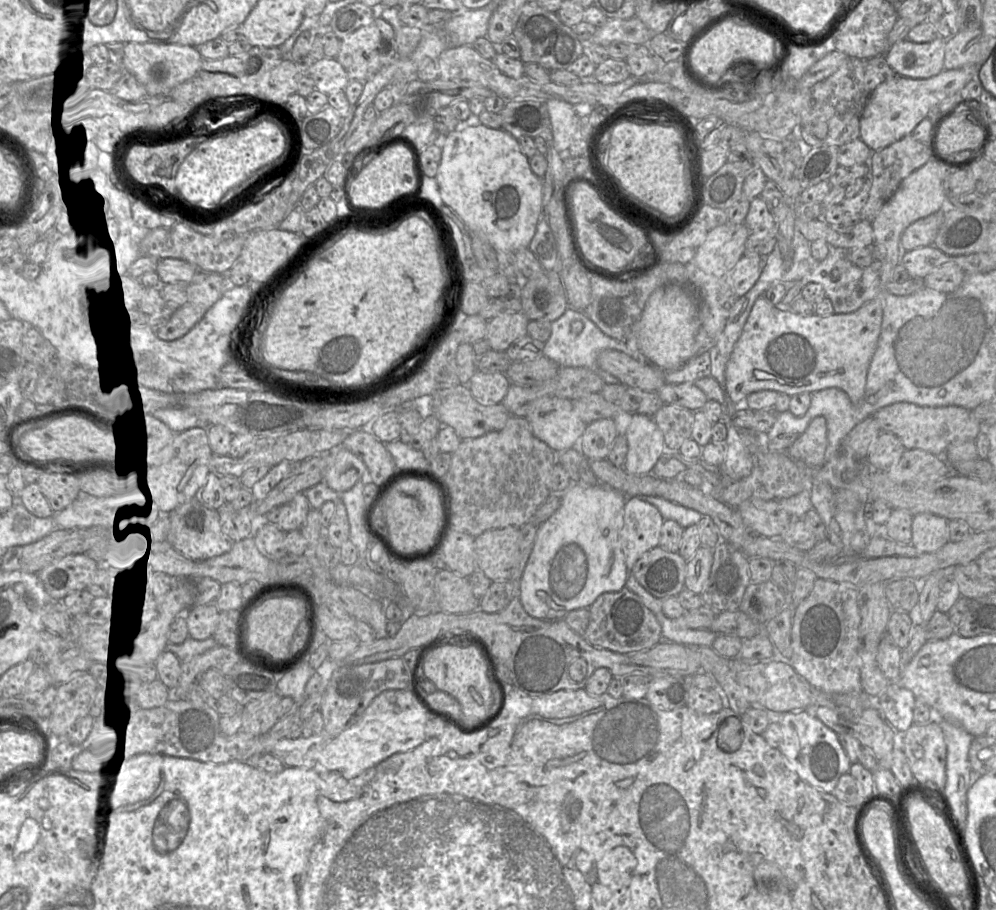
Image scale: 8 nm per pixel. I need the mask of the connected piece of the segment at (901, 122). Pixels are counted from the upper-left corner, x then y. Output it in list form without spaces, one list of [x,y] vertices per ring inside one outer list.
[[[979,66],[944,69],[940,74],[927,79],[913,79],[895,75],[870,94],[860,118],[860,139],[872,151],[879,151],[892,143],[912,134],[915,127],[926,118],[931,110],[944,99],[960,93],[962,88],[976,75]]]

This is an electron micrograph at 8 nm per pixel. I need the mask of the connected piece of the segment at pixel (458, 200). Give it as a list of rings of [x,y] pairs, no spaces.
[[[479,124],[470,126],[461,131],[452,131],[445,136],[442,147],[441,160],[435,176],[443,202],[450,207],[473,233],[485,239],[495,251],[511,251],[519,248],[528,248],[536,231],[537,224],[543,218],[543,179],[536,176],[529,165],[529,158],[520,149],[518,140],[503,129],[492,129]]]

